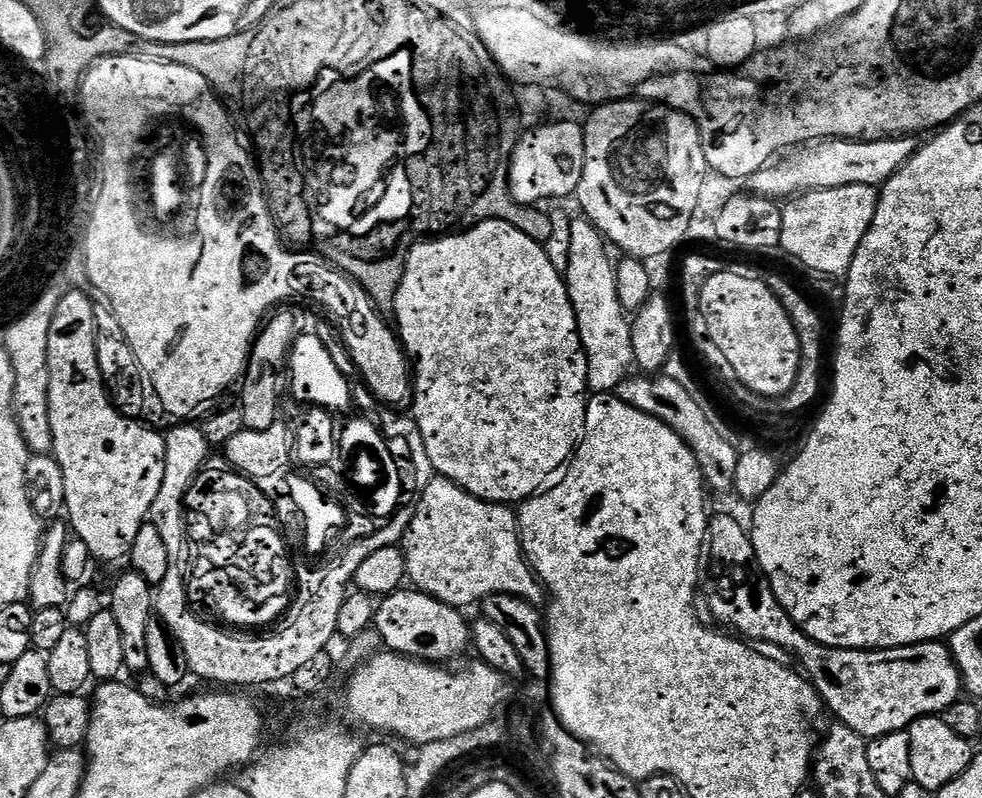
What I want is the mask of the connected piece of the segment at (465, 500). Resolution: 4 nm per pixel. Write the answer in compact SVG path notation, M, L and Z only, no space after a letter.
M435 475L420 493L412 524L403 534L402 547L406 558L407 579L411 587L450 607L467 610L471 604L479 605L486 598L498 594L517 596L527 604L537 606L545 603L546 589L528 565L528 559L520 545L517 513L507 504L491 504L471 496L444 476Z

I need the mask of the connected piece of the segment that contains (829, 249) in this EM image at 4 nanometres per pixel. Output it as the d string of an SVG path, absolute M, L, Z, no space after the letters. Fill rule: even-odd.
M838 186L834 190L805 192L795 197L782 208L782 252L805 264L810 271L821 272L824 278L847 277L854 254L858 254L862 238L866 238L866 230L874 222L879 197L874 186Z

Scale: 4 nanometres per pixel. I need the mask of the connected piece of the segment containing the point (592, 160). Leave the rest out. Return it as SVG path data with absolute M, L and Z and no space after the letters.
M629 98L627 100L614 100L591 109L592 117L583 121L584 130L584 165L582 166L582 178L578 182L574 193L574 199L580 203L580 212L584 219L593 224L601 233L609 245L618 247L624 251L623 255L635 258L641 262L652 262L655 256L664 256L672 252L683 240L689 239L688 227L694 215L694 206L698 204L701 195L702 184L707 181L710 169L706 162L706 154L702 154L702 138L696 125L696 121L686 112L679 112L676 108L670 108L666 104L657 104L646 100Z

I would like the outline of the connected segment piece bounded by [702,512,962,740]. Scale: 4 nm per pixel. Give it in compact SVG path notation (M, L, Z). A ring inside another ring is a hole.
M720 512L711 517L708 525L706 541L706 583L702 588L702 596L708 599L708 608L717 625L731 630L735 635L748 642L773 644L784 652L796 656L795 663L802 669L803 675L812 681L816 692L820 695L823 707L836 715L839 723L850 726L860 736L868 740L877 740L891 732L903 732L916 720L924 716L942 714L962 696L962 681L956 660L952 656L951 647L947 643L928 640L924 644L911 644L901 648L878 648L865 650L862 648L831 648L819 644L809 638L786 614L786 610L778 602L758 558L754 554L752 537L749 529L744 528L728 512Z

